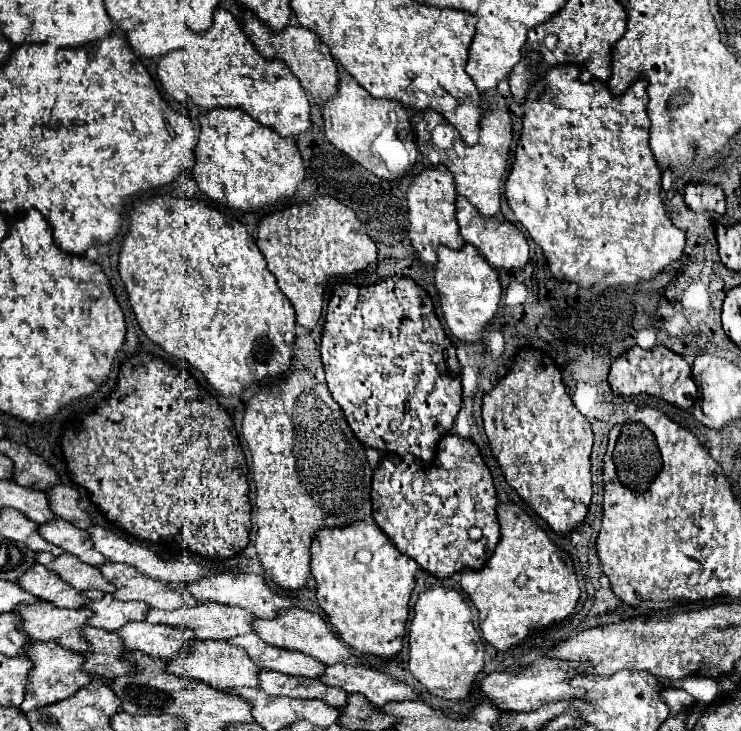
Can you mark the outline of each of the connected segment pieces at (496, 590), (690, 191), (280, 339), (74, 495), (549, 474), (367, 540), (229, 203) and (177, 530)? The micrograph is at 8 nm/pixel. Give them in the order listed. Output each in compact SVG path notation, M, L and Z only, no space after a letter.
M515 504L499 506L501 542L485 568L461 572L461 588L479 612L483 638L499 652L517 648L529 632L557 624L573 614L579 586L571 558L559 550L535 520Z
M689 184L685 188L685 204L693 212L715 212L725 216L725 194L717 186Z
M153 196L153 198L137 202L131 210L129 232L123 240L123 248L119 254L119 274L121 274L121 280L129 294L129 300L133 300L133 312L137 316L137 322L139 322L141 330L147 334L147 338L153 340L157 346L161 346L167 354L171 354L178 360L187 360L197 370L201 370L205 380L223 396L239 396L255 382L261 382L265 378L279 378L289 372L291 360L293 360L293 346L295 346L295 326L297 326L295 310L293 310L291 302L287 300L287 296L281 294L281 290L275 282L275 276L267 270L263 254L259 252L259 248L253 242L247 228L239 220L231 218L229 214L225 214L221 210L213 210L213 206L207 202L199 202L199 200L191 202L187 198Z
M57 484L55 488L47 490L47 500L49 500L49 508L57 518L63 518L67 522L71 522L77 528L87 528L91 526L91 518L87 512L79 510L77 500L79 500L79 492L73 486L65 486L65 484Z
M521 350L513 370L483 396L483 424L507 484L555 534L567 536L587 520L591 506L593 430L573 406L555 362L539 350Z
M373 520L349 524L347 528L319 530L311 544L311 572L317 582L317 602L349 648L363 656L379 656L385 662L393 660L403 650L407 634L405 624L409 620L409 598L415 588L415 578L409 558L391 544Z
M215 108L201 114L201 136L195 148L195 158L197 162L193 168L193 176L199 190L215 204L231 210L241 210L241 212L269 210L277 202L291 198L297 192L299 182L303 182L303 174L305 174L295 138L279 136L267 126L261 126L259 122L255 122L247 112L239 108L229 108L229 110Z
M139 352L139 354L131 356L129 360L125 360L123 366L121 366L121 372L119 372L117 388L107 398L107 402L103 402L93 414L83 418L83 428L79 432L65 430L65 434L63 434L63 454L65 454L65 460L67 460L71 480L75 484L83 486L91 494L91 502L101 510L101 514L107 518L107 522L111 522L117 530L121 530L121 532L137 538L137 540L151 542L151 544L163 542L163 544L169 544L169 546L173 546L181 552L199 554L203 558L217 558L217 560L233 558L249 544L251 504L249 504L247 464L245 464L243 450L241 450L241 446L237 442L237 436L235 436L235 430L233 430L233 422L231 422L227 410L223 406L219 406L219 402L211 394L207 394L207 390L201 388L195 378L191 378L183 370L171 368L161 358Z

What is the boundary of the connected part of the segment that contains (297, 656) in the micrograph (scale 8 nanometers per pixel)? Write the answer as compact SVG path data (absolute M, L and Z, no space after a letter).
M253 632L245 636L235 636L229 640L229 644L243 648L255 664L259 664L261 670L275 670L289 676L305 676L305 678L319 678L319 672L323 672L323 664L311 656L305 656L301 652L287 652L283 648L273 648L271 644L263 644Z

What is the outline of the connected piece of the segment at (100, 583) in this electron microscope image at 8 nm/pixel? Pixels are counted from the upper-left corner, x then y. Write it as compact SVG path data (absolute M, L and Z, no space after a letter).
M39 552L35 556L35 562L45 566L47 570L53 570L63 582L71 584L75 590L103 590L103 592L113 592L113 584L103 580L103 576L97 572L95 566L83 564L77 556L63 552L61 556L53 556L49 552Z

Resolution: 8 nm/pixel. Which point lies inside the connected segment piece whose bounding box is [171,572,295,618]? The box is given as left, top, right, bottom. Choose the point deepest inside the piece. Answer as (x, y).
(250, 591)

